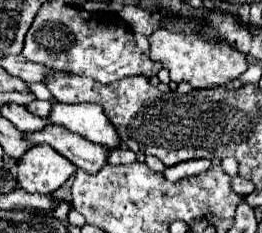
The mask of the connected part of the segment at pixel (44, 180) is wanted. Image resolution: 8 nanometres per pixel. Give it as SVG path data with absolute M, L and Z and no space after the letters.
M32 146L18 160L18 186L26 192L36 194L52 194L58 190L72 174L76 174L76 166L68 162L60 152L50 146Z

